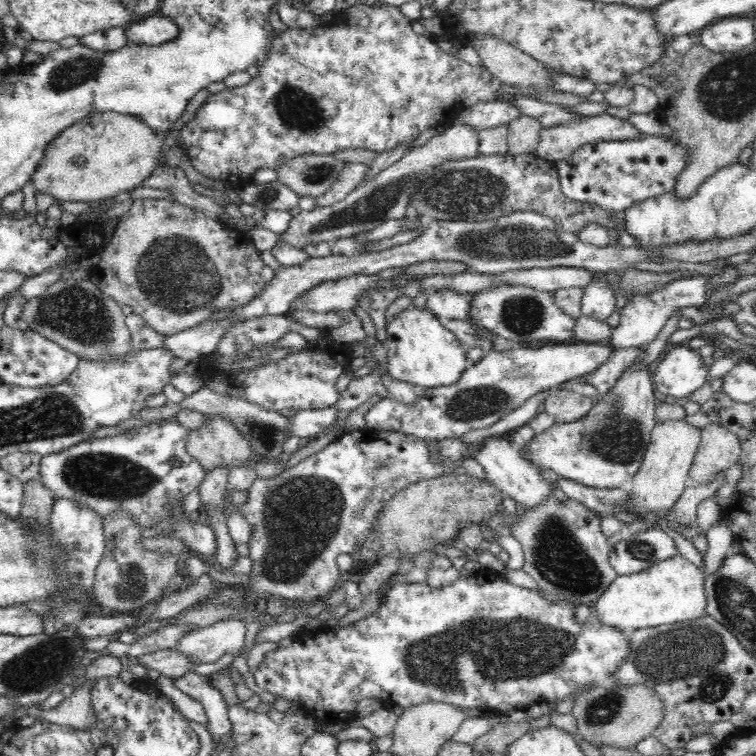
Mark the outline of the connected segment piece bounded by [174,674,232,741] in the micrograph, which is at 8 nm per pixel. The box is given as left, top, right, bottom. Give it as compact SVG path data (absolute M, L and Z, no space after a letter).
M190 674L174 680L174 684L182 692L202 704L208 718L207 726L202 732L209 734L211 741L214 738L220 740L222 736L226 736L230 732L232 723L228 718L228 710L226 709L228 705L220 689L216 688L209 678Z

